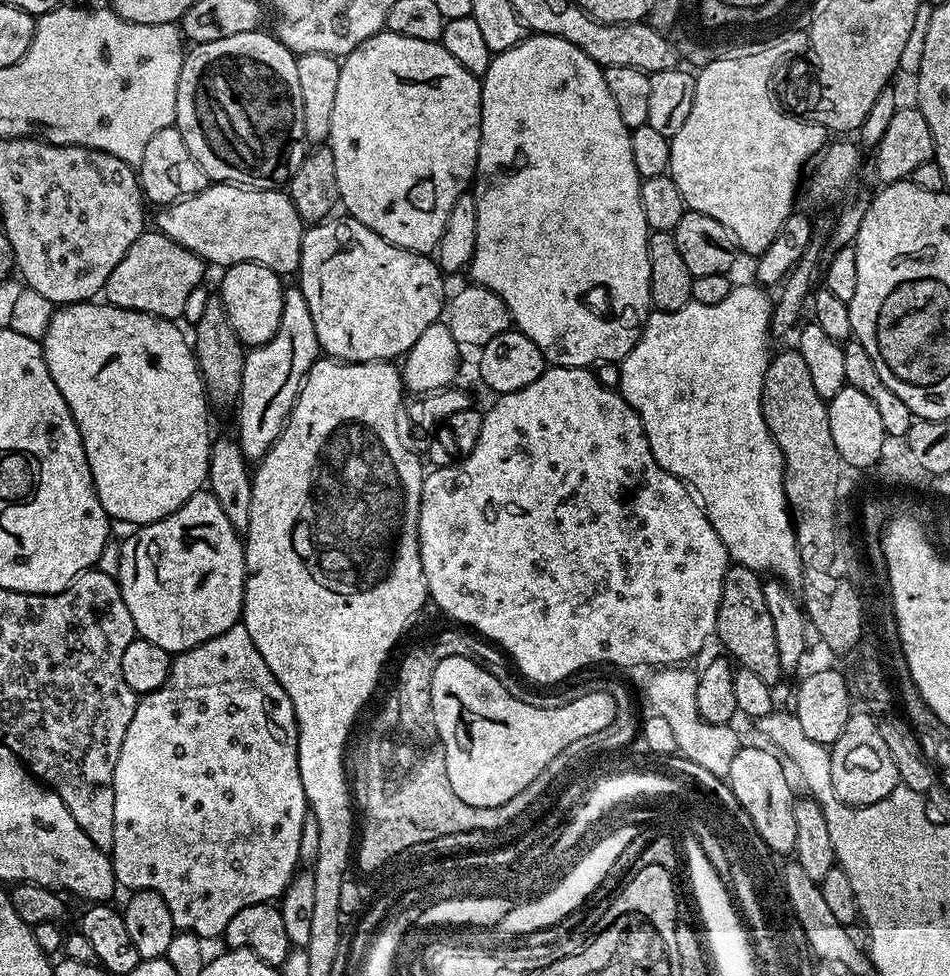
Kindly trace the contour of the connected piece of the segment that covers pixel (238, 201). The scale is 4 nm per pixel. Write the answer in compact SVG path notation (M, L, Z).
M209 183L207 188L192 196L186 196L159 209L155 227L174 242L186 246L198 254L209 265L220 264L261 264L281 278L295 273L300 267L302 258L302 238L306 225L301 220L298 210L294 210L292 199L280 190L270 188L246 188L243 184Z

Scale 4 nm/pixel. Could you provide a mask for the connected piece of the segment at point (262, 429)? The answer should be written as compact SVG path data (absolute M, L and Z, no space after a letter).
M299 286L285 287L282 318L278 318L278 330L274 330L274 338L265 344L255 345L245 355L242 366L242 390L234 415L235 435L245 460L258 462L282 434L306 374L320 355L314 318L310 318L310 306L306 306L302 290Z

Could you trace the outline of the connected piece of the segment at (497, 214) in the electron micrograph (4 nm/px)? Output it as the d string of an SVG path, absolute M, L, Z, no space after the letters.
M529 35L518 46L493 55L490 66L482 78L482 118L480 119L480 145L476 159L474 195L478 202L478 242L474 246L474 258L470 265L471 279L483 288L492 288L508 303L513 325L544 356L549 365L558 368L586 368L619 362L634 350L640 331L650 315L650 262L648 261L648 237L650 229L646 214L642 214L640 197L641 178L634 170L634 158L630 155L630 130L618 115L610 86L606 86L604 68L589 56L582 54L578 46L557 36Z

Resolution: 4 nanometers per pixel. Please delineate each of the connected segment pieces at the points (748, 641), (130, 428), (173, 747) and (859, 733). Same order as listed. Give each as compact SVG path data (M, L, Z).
M733 563L726 570L714 636L720 639L721 646L726 650L724 652L739 667L750 670L750 674L762 678L762 682L776 686L782 679L778 645L774 643L774 622L770 619L770 610L766 610L761 573L738 563Z
M85 302L57 307L44 335L42 347L50 378L54 378L54 386L58 386L62 398L66 398L66 406L70 406L70 414L76 419L96 493L113 521L125 520L126 523L132 524L131 526L143 526L166 518L171 512L177 512L194 493L201 491L208 479L208 459L212 453L213 442L213 437L208 436L210 405L204 391L204 380L200 377L200 368L196 364L193 345L184 341L180 326L179 323L163 320L154 314L126 310L107 302Z
M241 622L230 630L179 653L170 666L170 674L162 686L153 692L145 692L137 699L134 718L126 726L126 738L122 738L122 750L114 766L114 842L112 843L112 869L121 889L150 890L166 898L170 906L170 918L181 932L192 932L201 938L223 937L230 918L246 906L279 901L286 886L298 871L300 855L298 842L302 839L302 822L309 816L308 799L302 790L302 774L298 774L298 726L292 699L282 690L278 678L266 666L254 638Z
M867 710L859 711L849 715L842 734L830 745L830 782L838 799L853 808L882 802L900 784L898 766L894 766L894 758L890 758L877 717Z

